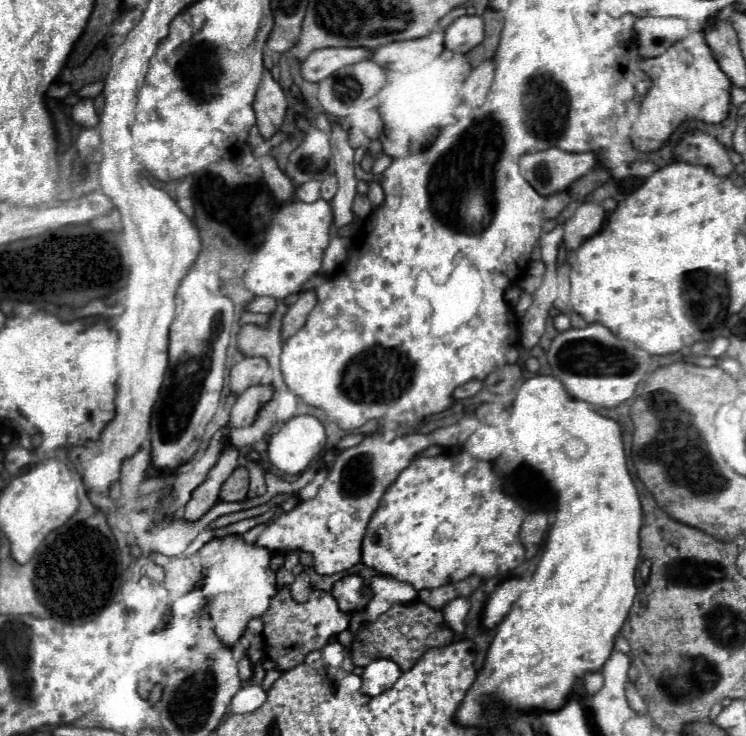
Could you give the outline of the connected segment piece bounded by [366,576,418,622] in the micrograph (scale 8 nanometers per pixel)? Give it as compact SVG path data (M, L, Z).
M376 576L376 580L370 580L368 586L372 588L372 594L374 594L374 606L366 606L366 620L368 622L376 622L378 616L382 612L386 612L392 604L412 602L418 596L418 592L410 584L404 584L396 578Z

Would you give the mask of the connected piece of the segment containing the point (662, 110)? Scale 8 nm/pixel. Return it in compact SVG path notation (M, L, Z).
M692 28L688 38L670 46L662 56L648 58L640 62L640 68L652 78L652 88L642 100L640 114L634 122L632 144L636 150L652 152L664 146L670 134L678 128L680 122L698 118L702 122L722 122L730 106L730 80L716 66L716 60L710 54L710 48L704 42L702 30Z

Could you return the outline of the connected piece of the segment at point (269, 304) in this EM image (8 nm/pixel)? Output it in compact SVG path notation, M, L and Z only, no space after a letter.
M262 296L262 298L252 298L246 304L248 312L262 312L262 314L270 314L276 308L276 300L272 300L270 296Z

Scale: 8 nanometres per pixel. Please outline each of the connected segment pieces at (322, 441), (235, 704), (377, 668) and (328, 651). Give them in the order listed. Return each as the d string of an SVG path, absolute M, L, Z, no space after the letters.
M302 414L286 420L268 438L268 460L284 474L304 472L326 446L326 432L318 418Z
M248 684L232 698L230 714L254 712L256 708L260 708L260 704L264 704L264 700L266 700L266 692L258 684Z
M374 660L362 672L362 688L360 692L366 696L378 696L392 688L400 678L400 668L392 660Z
M330 642L330 644L324 646L322 656L324 656L324 662L326 662L328 666L338 668L338 666L342 664L342 660L346 658L346 648L344 648L340 642Z

